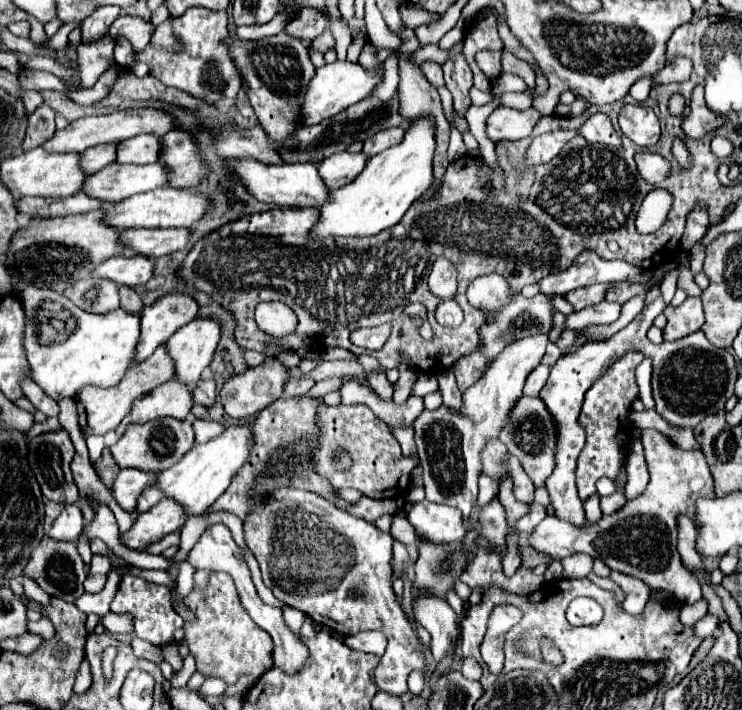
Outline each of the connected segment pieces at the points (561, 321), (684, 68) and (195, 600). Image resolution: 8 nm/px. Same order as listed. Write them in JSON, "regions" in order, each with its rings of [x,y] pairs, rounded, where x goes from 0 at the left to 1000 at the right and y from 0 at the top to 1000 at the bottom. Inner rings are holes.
{"regions":[[[[753,438],[747,439],[744,468],[739,470],[741,482],[752,482],[755,470],[761,463],[761,445]]],[[[908,79],[884,107],[881,118],[900,118],[900,115],[925,115],[933,101],[933,85],[925,79]]],[[[286,806],[278,828],[261,825],[248,848],[264,865],[261,887],[251,887],[251,907],[256,921],[264,927],[267,946],[278,952],[296,952],[310,966],[329,949],[337,949],[342,958],[348,958],[367,941],[367,899],[358,893],[358,887],[342,879],[342,873],[337,873],[326,856],[315,817],[307,808]]]]}

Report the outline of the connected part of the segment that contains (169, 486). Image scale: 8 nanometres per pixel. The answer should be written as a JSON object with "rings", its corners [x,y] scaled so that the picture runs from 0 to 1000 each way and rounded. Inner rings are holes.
{"rings":[[[323,594],[307,600],[296,614],[286,617],[278,625],[261,625],[232,659],[221,662],[210,679],[216,690],[221,690],[224,699],[237,701],[245,707],[245,713],[267,727],[272,724],[313,679],[313,673],[321,668],[321,662],[334,651],[337,634],[342,625],[340,614],[340,594]]]}

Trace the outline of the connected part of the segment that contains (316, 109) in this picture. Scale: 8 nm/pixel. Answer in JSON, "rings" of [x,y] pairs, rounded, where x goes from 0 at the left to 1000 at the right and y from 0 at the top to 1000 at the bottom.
{"rings":[[[469,85],[458,87],[447,87],[439,90],[434,96],[426,99],[426,107],[418,113],[415,121],[415,132],[412,132],[412,144],[407,149],[407,169],[412,177],[429,175],[437,166],[445,166],[461,155],[466,155],[469,149],[496,138],[501,132],[501,127],[515,115],[515,107],[507,99],[493,99],[488,90],[474,90]]]}

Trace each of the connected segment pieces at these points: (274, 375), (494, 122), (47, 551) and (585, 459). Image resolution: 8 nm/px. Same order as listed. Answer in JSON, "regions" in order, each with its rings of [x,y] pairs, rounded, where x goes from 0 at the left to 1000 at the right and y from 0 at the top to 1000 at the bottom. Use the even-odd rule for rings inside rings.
{"regions":[[[[369,504],[353,515],[332,521],[332,527],[310,532],[296,549],[305,583],[321,592],[342,586],[380,558],[385,530],[388,521]]],[[[671,149],[660,163],[655,175],[655,189],[663,200],[674,197],[704,197],[712,194],[720,175],[728,169],[728,161],[717,152],[712,155],[690,155]]],[[[59,758],[54,763],[54,772],[46,775],[46,780],[40,783],[40,792],[35,794],[32,811],[43,814],[54,828],[59,828],[59,834],[65,834],[67,839],[84,842],[89,848],[100,848],[100,842],[105,842],[105,837],[113,834],[113,817],[116,817],[116,797],[102,775],[102,766],[94,763],[67,763],[67,758]]],[[[844,499],[844,504],[830,507],[822,521],[790,552],[790,563],[784,569],[784,583],[779,589],[782,600],[790,608],[790,625],[779,642],[776,656],[776,685],[779,699],[784,704],[795,701],[803,693],[803,676],[811,670],[830,673],[833,659],[838,656],[841,645],[841,628],[849,623],[852,600],[846,600],[846,580],[849,566],[860,558],[860,541],[857,541],[857,515],[868,507],[865,499]],[[836,608],[836,620],[830,623],[830,614]]]]}

